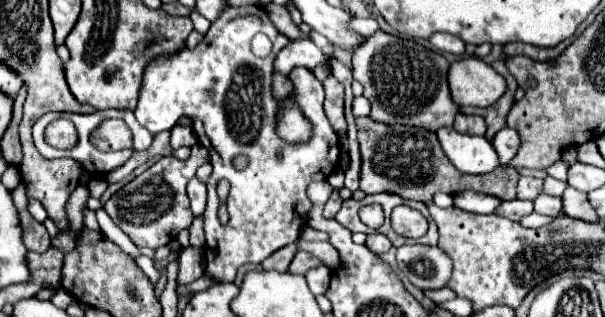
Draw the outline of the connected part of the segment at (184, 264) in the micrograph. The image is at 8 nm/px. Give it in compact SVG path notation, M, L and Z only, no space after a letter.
M185 247L179 255L179 273L177 273L177 285L191 283L203 275L203 251L195 247Z

